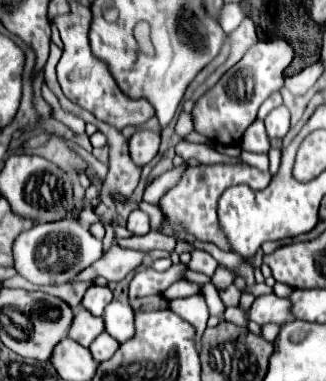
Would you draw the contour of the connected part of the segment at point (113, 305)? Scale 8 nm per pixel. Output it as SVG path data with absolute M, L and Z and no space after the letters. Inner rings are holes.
M113 300L105 306L103 312L103 322L105 322L105 330L117 340L117 342L125 342L125 338L133 336L133 308L127 302L119 302Z

